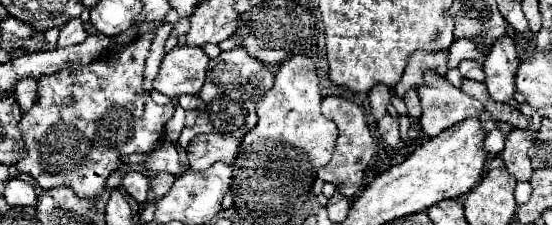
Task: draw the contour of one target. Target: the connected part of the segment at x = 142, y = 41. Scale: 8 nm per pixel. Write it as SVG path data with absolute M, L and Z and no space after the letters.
M158 25L138 35L118 55L106 55L96 63L90 63L90 67L82 67L78 71L68 67L38 79L38 99L18 123L22 139L26 143L26 157L16 165L18 171L34 177L42 189L68 185L74 189L76 195L94 199L94 195L100 197L104 193L108 175L122 167L124 155L148 153L152 147L158 145L164 133L164 125L174 113L174 105L156 105L142 89L144 61L150 53L150 43L156 35L156 29Z

